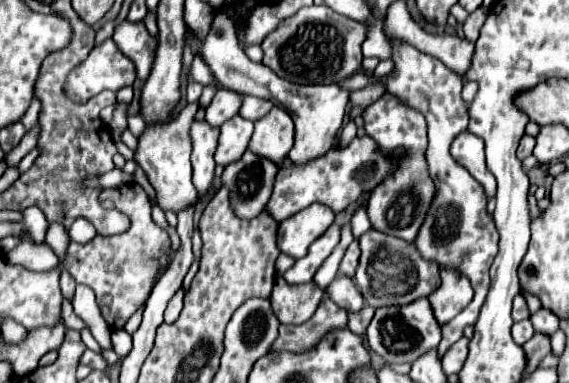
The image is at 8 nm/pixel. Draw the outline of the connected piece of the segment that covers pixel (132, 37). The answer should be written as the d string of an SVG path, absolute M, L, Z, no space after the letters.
M120 22L114 30L112 40L120 48L122 54L134 60L136 72L140 80L146 80L152 68L156 40L148 34L144 22Z

